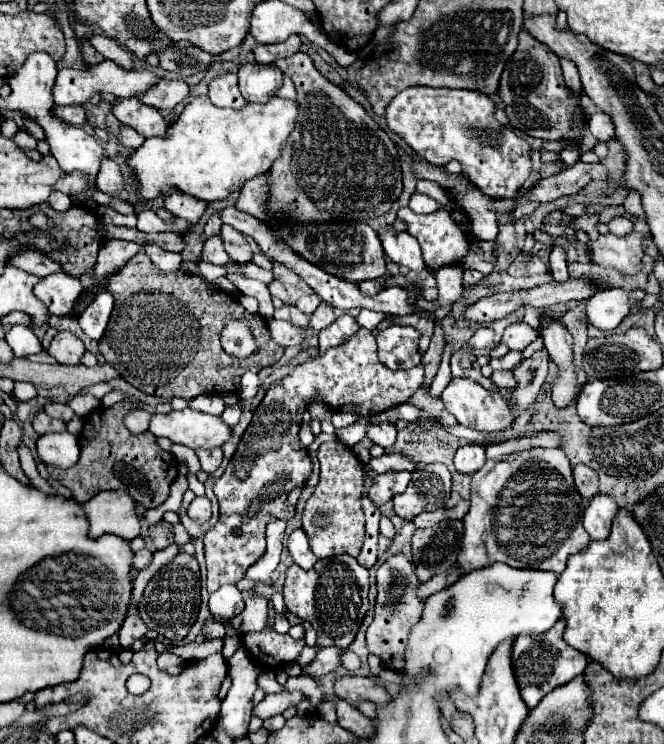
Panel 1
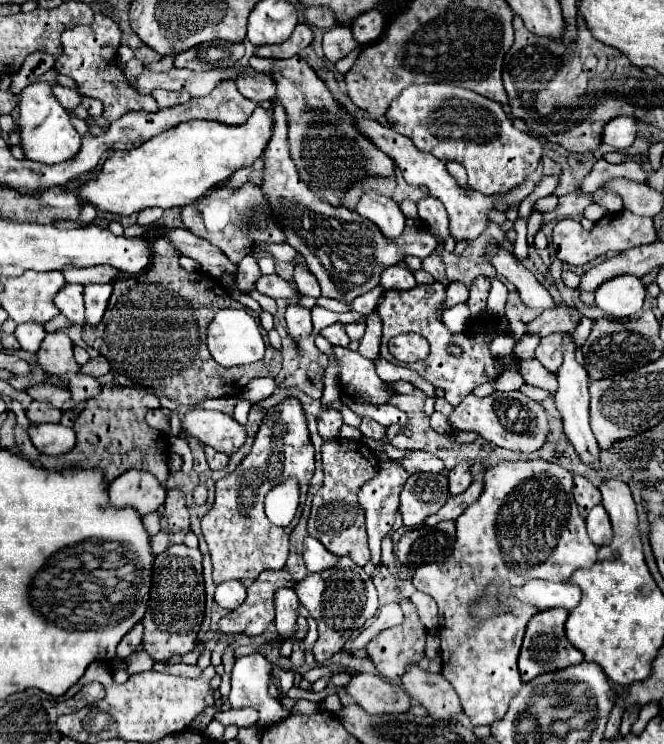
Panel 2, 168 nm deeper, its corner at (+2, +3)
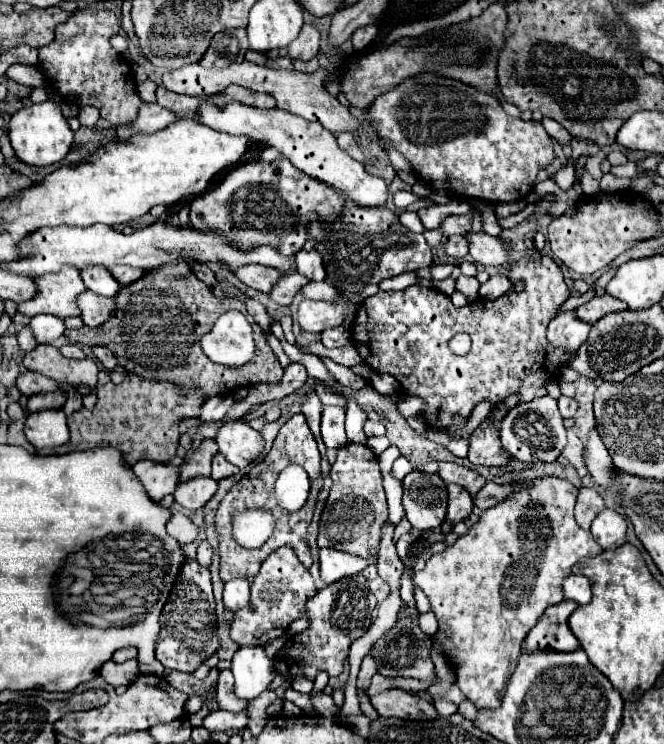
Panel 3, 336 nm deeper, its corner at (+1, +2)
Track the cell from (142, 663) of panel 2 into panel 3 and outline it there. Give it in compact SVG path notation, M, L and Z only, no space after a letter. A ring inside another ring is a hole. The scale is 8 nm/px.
M131 659L131 661L125 661L125 663L121 663L121 665L117 665L117 663L113 663L113 661L107 661L103 667L101 667L101 677L109 683L109 685L113 685L113 687L119 687L119 685L131 685L135 679L137 679L137 675L139 675L139 665L137 665L137 661L135 659Z

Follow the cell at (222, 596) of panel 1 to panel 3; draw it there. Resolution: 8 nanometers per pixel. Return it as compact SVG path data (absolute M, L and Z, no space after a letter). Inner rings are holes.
M233 579L229 583L225 583L225 591L223 591L223 603L227 609L231 611L239 611L241 607L245 607L249 603L249 581L247 579Z

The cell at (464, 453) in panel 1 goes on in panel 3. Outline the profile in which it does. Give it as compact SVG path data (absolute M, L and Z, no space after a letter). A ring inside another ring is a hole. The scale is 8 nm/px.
M449 483L447 491L449 491L449 509L447 509L447 519L441 527L445 535L449 535L453 527L459 521L465 521L473 511L473 499L469 497L469 493L465 493L465 489L461 489L455 483Z

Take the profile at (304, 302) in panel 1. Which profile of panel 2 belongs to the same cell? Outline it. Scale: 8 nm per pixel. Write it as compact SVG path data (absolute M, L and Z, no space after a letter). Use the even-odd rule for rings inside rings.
M296 268L294 282L296 282L302 296L312 296L312 298L320 296L320 284L318 284L316 276L312 276L312 272L304 272L302 268Z

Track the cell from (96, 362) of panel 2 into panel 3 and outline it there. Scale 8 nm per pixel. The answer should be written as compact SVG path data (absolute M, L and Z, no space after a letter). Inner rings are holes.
M97 345L97 347L93 347L93 353L99 355L99 361L103 363L103 367L105 367L107 371L113 371L113 369L117 367L117 359L115 359L115 355L113 355L109 349Z

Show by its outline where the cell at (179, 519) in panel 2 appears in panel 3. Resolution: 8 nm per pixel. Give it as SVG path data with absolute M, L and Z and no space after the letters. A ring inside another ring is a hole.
M205 439L201 445L191 447L181 465L181 483L191 477L209 477L211 475L211 459L219 451L215 439Z

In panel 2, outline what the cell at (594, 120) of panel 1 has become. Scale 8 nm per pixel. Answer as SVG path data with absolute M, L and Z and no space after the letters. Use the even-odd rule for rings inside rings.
M616 116L610 122L606 122L602 132L602 142L610 144L616 150L624 150L632 146L636 134L638 134L638 128L632 116Z

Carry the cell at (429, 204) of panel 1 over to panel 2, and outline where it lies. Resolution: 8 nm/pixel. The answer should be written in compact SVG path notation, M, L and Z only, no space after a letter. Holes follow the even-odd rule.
M434 196L422 198L418 202L418 216L432 228L432 232L440 232L440 238L446 240L446 236L450 234L448 216L444 210L444 204L438 198L434 198Z

